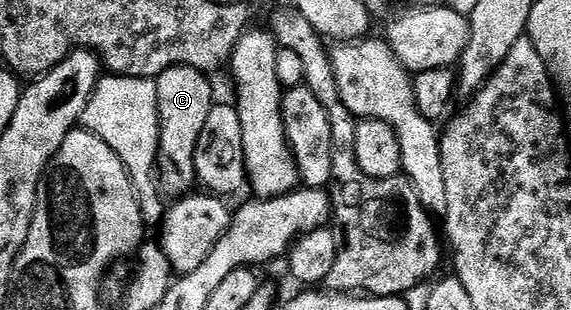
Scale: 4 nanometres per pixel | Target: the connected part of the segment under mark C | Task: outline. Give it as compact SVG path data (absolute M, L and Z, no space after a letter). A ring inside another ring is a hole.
M170 67L156 80L160 117L156 182L163 196L186 197L195 190L196 145L200 137L200 129L204 129L204 121L208 121L210 110L216 106L214 87L206 79L209 78L194 67Z

